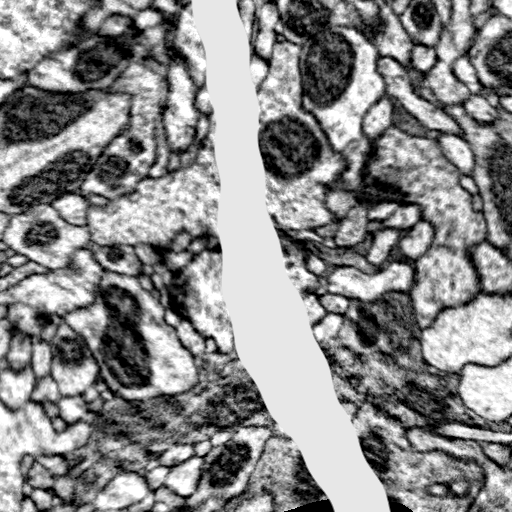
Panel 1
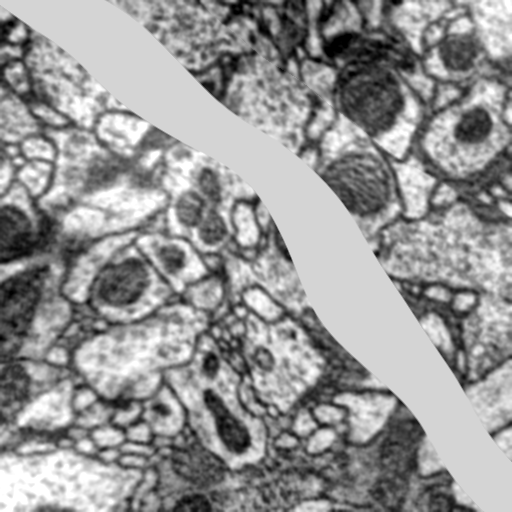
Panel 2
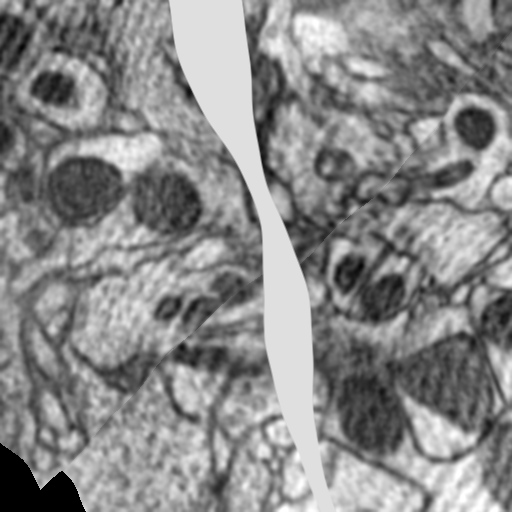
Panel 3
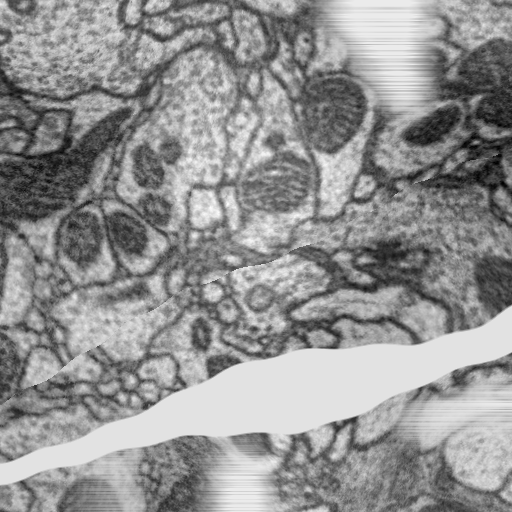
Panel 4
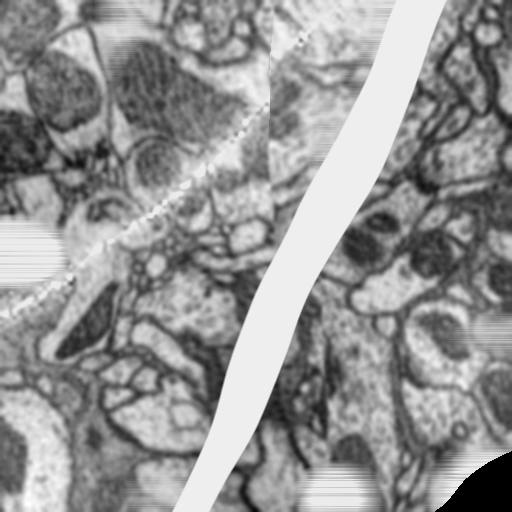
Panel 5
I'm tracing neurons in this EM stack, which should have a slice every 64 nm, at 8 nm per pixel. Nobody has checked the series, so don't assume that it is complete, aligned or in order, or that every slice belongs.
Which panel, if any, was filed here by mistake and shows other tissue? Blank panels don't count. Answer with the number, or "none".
none

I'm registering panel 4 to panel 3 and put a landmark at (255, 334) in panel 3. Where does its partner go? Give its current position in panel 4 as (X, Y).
(105, 169)

